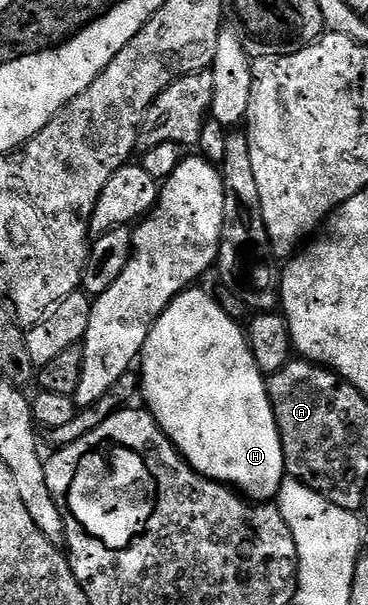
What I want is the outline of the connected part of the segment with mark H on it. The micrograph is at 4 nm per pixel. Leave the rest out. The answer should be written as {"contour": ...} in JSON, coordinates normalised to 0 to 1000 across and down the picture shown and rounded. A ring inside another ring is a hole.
{"contour":[[[511,476],[478,489],[459,502],[459,509],[448,509],[448,516],[416,536],[416,542],[389,570],[383,587],[383,605],[389,598],[389,612],[383,610],[383,658],[389,651],[391,661],[399,663],[391,664],[397,676],[408,678],[432,706],[448,714],[448,721],[465,724],[465,732],[486,742],[486,749],[535,782],[552,783],[560,790],[573,790],[584,797],[603,797],[609,803],[636,807],[652,818],[668,820],[696,831],[715,833],[755,818],[774,788],[764,721],[747,699],[736,663],[726,653],[720,620],[698,608],[693,588],[682,582],[677,559],[663,540],[647,531],[614,521],[576,488],[571,493],[557,481],[541,478]]]}

